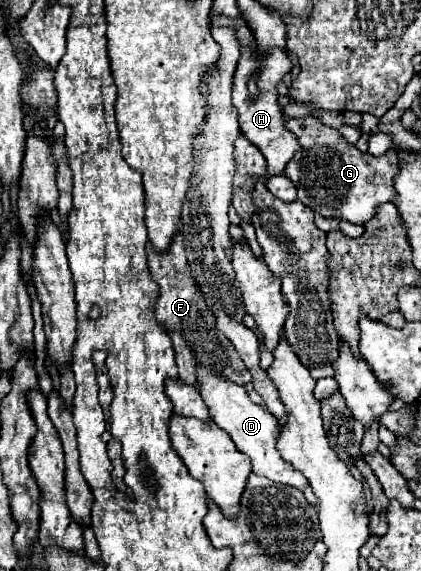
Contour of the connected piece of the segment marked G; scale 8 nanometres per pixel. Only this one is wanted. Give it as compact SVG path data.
M304 116L284 122L302 146L284 168L284 174L298 188L298 200L322 216L348 220L352 224L366 224L382 202L392 202L396 196L394 178L398 174L398 156L388 150L384 156L362 154L354 144L338 138L338 132L324 126L320 120Z

